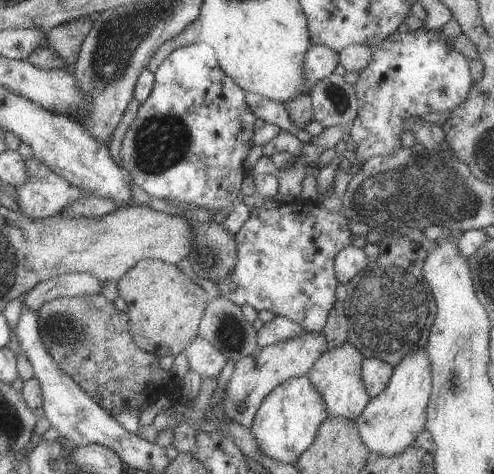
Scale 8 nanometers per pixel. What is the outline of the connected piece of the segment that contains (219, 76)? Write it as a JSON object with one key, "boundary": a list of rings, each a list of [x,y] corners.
{"boundary":[[[192,43],[185,47],[174,49],[153,72],[153,87],[150,96],[138,105],[137,113],[133,122],[127,128],[127,131],[121,142],[119,150],[119,164],[126,172],[126,175],[133,181],[136,186],[142,188],[148,197],[168,198],[179,202],[186,202],[188,205],[199,206],[208,210],[221,210],[233,207],[234,198],[239,196],[240,182],[245,177],[246,170],[242,167],[242,162],[248,154],[248,150],[253,146],[251,141],[255,116],[248,110],[245,103],[244,91],[218,66],[216,62],[215,52],[204,43]]]}

